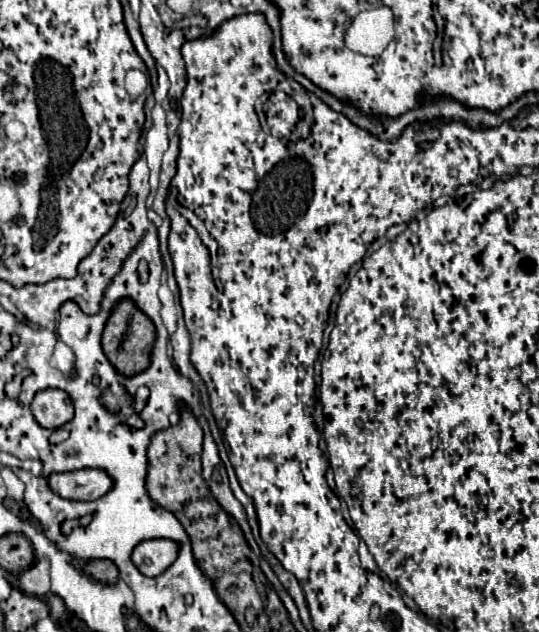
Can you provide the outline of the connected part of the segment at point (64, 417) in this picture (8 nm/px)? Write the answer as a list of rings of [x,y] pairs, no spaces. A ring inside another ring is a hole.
[[[42,390],[32,400],[32,414],[42,428],[56,430],[74,416],[74,408],[66,392]]]

